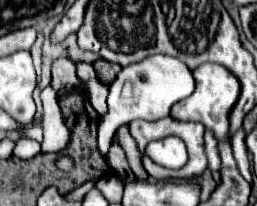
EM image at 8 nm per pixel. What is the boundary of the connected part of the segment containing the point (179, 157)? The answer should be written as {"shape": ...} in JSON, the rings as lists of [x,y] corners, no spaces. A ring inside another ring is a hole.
{"shape":[[[166,137],[160,141],[152,141],[146,147],[148,157],[168,169],[178,169],[186,163],[186,147],[178,137]]]}

